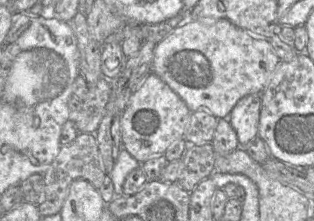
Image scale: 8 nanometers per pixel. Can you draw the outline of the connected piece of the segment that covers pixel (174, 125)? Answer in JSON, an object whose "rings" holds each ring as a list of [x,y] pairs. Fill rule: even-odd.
{"rings":[[[154,72],[148,74],[131,96],[121,117],[121,140],[126,149],[140,164],[163,155],[175,141],[184,139],[191,111],[180,96]]]}

